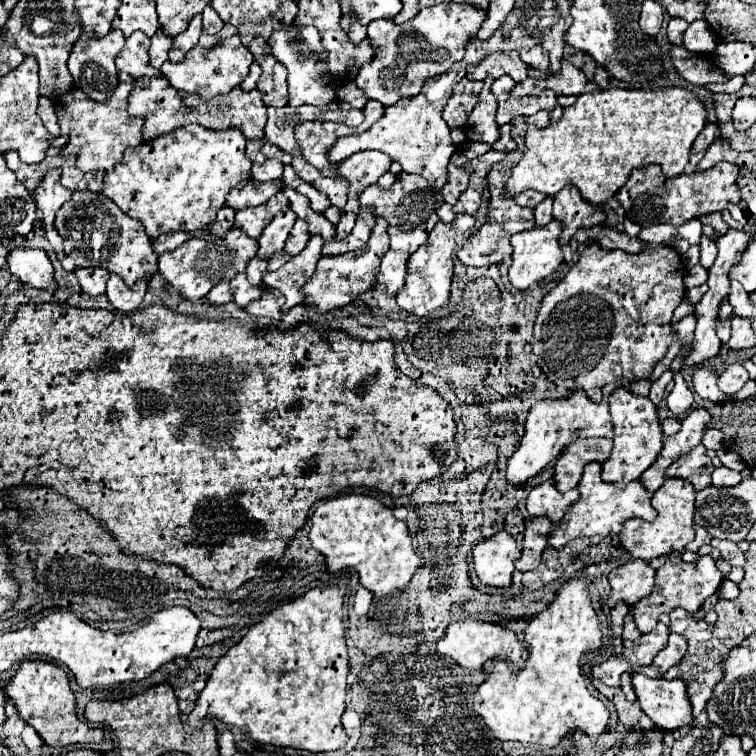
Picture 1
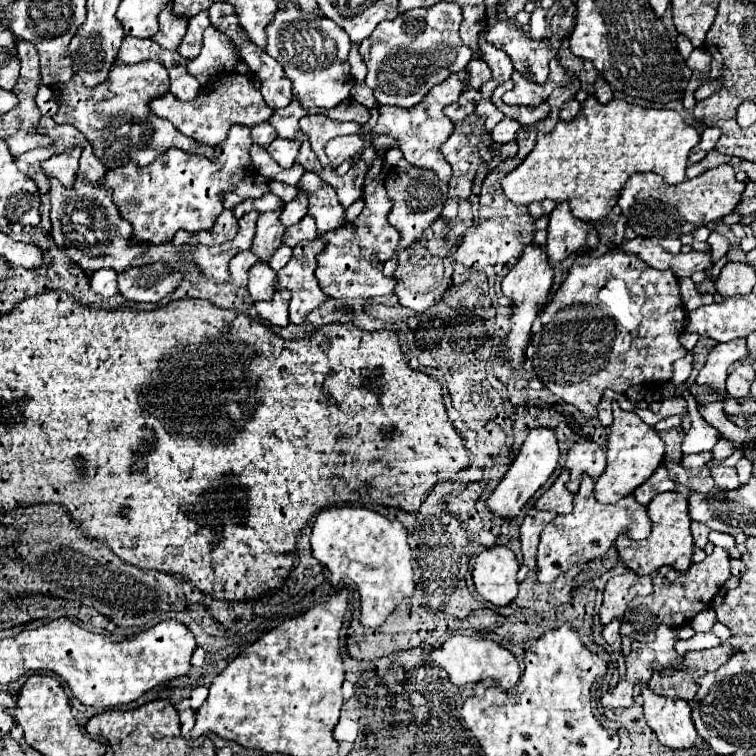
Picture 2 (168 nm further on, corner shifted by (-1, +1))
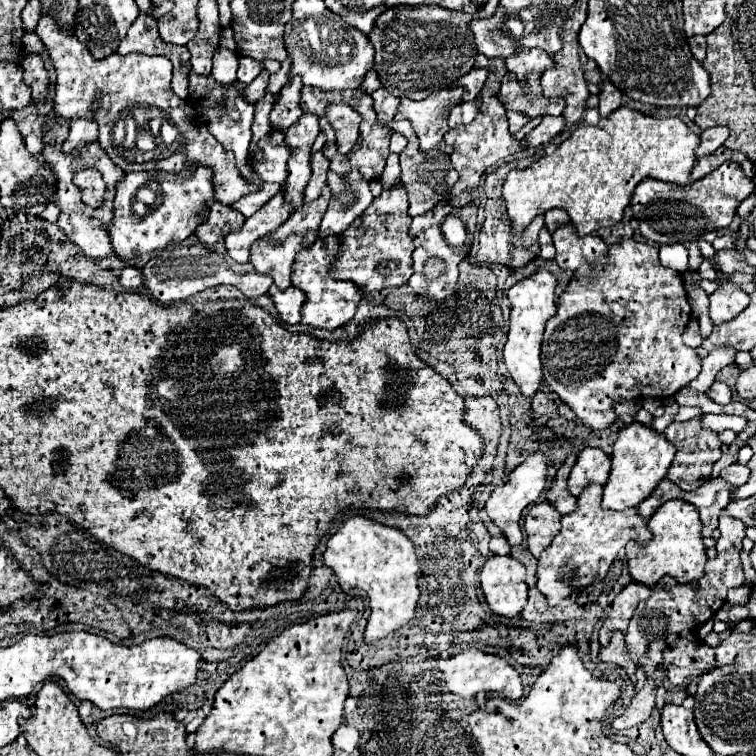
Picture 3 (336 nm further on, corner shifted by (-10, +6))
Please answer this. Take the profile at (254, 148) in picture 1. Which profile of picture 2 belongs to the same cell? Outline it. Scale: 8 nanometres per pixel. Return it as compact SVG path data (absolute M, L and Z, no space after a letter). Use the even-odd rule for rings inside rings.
M265 121L265 123L259 123L257 127L251 129L251 137L253 137L253 143L267 147L273 139L277 139L277 131L269 125L269 121Z

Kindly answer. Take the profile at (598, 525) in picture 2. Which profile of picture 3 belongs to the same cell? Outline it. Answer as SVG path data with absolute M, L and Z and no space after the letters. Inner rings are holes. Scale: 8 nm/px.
M590 484L578 496L578 510L562 516L562 530L552 540L550 548L542 558L538 558L538 590L548 598L550 606L556 606L564 596L580 592L580 588L590 586L594 580L604 578L610 564L620 556L628 540L650 540L646 518L638 514L636 508L618 512L604 510L600 506L602 486Z

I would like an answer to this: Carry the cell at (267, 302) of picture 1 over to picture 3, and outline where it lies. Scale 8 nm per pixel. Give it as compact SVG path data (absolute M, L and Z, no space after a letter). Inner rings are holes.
M290 286L288 290L280 292L280 290L270 290L268 292L280 318L286 322L286 324L298 324L300 322L300 306L302 302L306 300L306 296L302 294L302 290Z

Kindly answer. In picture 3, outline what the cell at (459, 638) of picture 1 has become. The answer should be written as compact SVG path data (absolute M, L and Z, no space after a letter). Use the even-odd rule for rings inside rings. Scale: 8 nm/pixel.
M468 648L462 650L456 656L450 658L438 658L438 670L444 672L444 682L448 686L448 690L452 690L454 694L462 696L462 698L470 698L476 696L478 692L500 692L510 700L518 700L522 696L522 680L520 674L514 670L512 664L508 664L502 656L498 654L490 654L490 652L482 652L478 648Z

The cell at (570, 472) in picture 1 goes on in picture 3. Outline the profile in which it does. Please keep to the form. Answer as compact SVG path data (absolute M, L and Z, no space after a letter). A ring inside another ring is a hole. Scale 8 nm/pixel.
M584 448L578 454L578 460L568 478L570 494L578 496L586 484L606 484L610 474L610 456L604 454L600 448Z

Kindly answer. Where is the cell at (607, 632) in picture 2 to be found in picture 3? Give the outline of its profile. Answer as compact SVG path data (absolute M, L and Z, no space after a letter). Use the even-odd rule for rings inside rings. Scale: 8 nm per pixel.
M614 632L608 646L600 648L600 660L606 664L612 664L612 666L622 666L622 668L628 668L632 664L632 658L624 644L622 632Z

